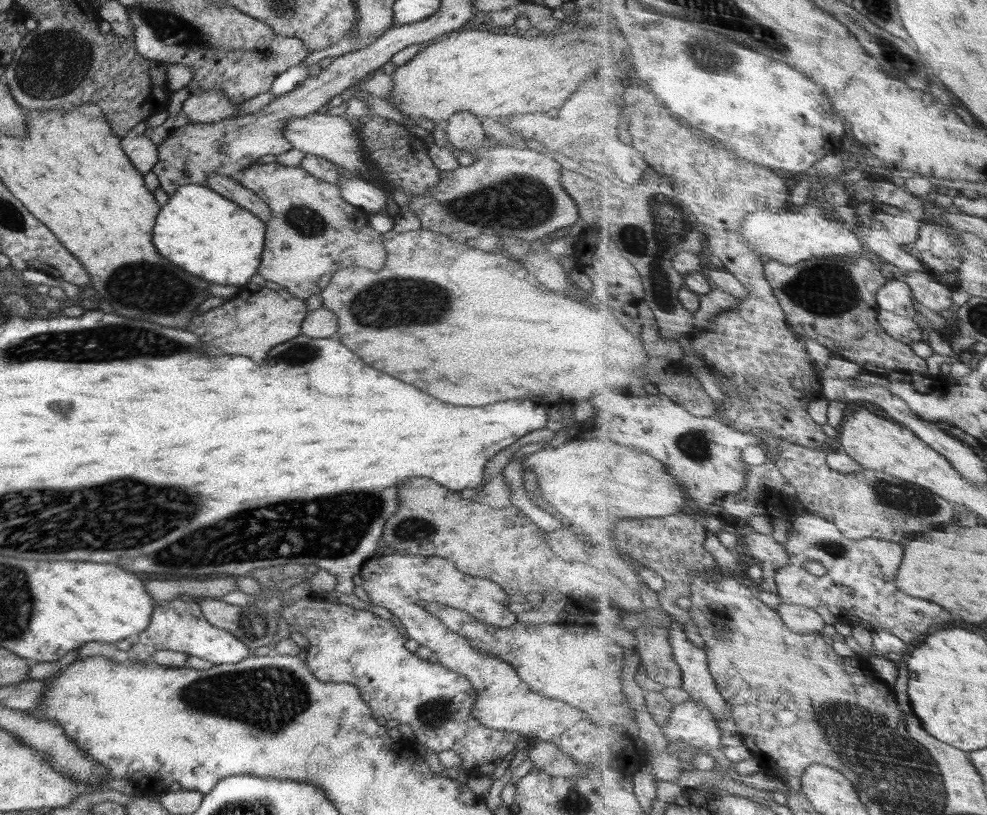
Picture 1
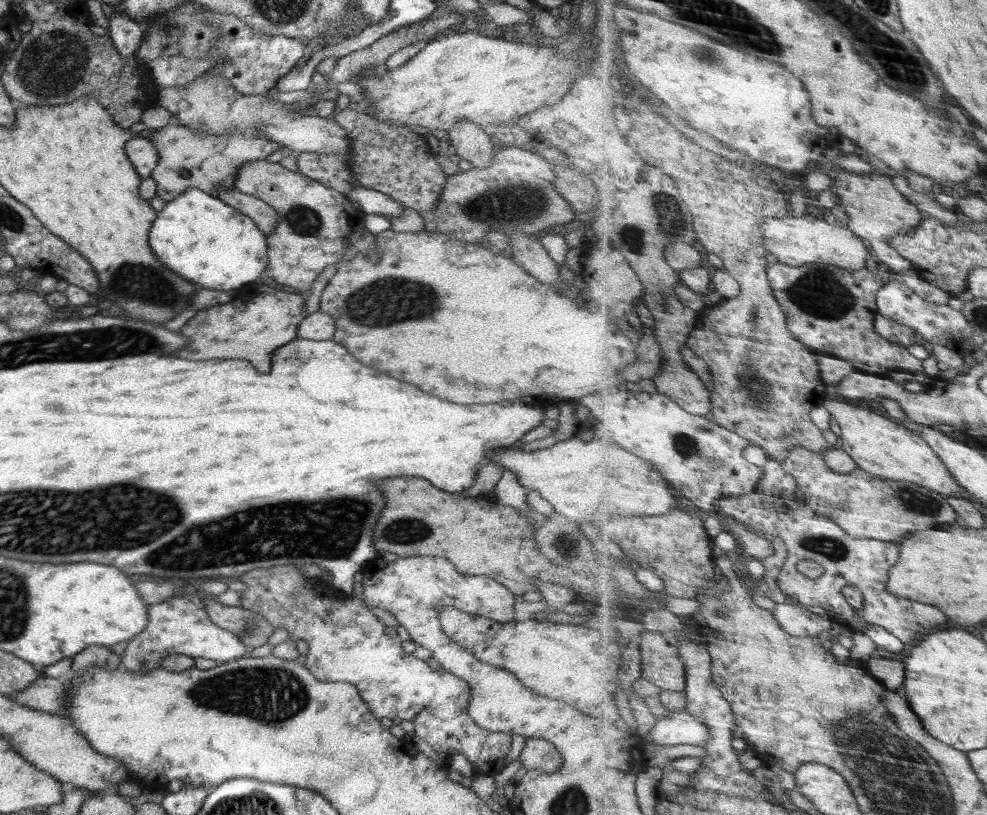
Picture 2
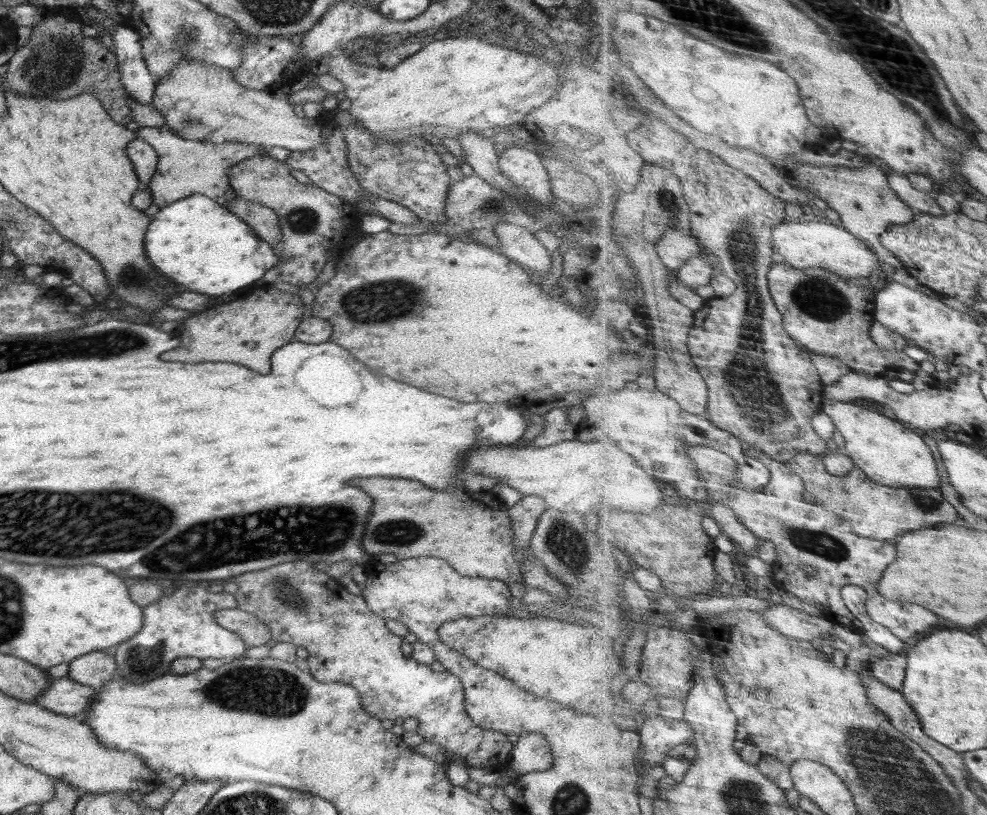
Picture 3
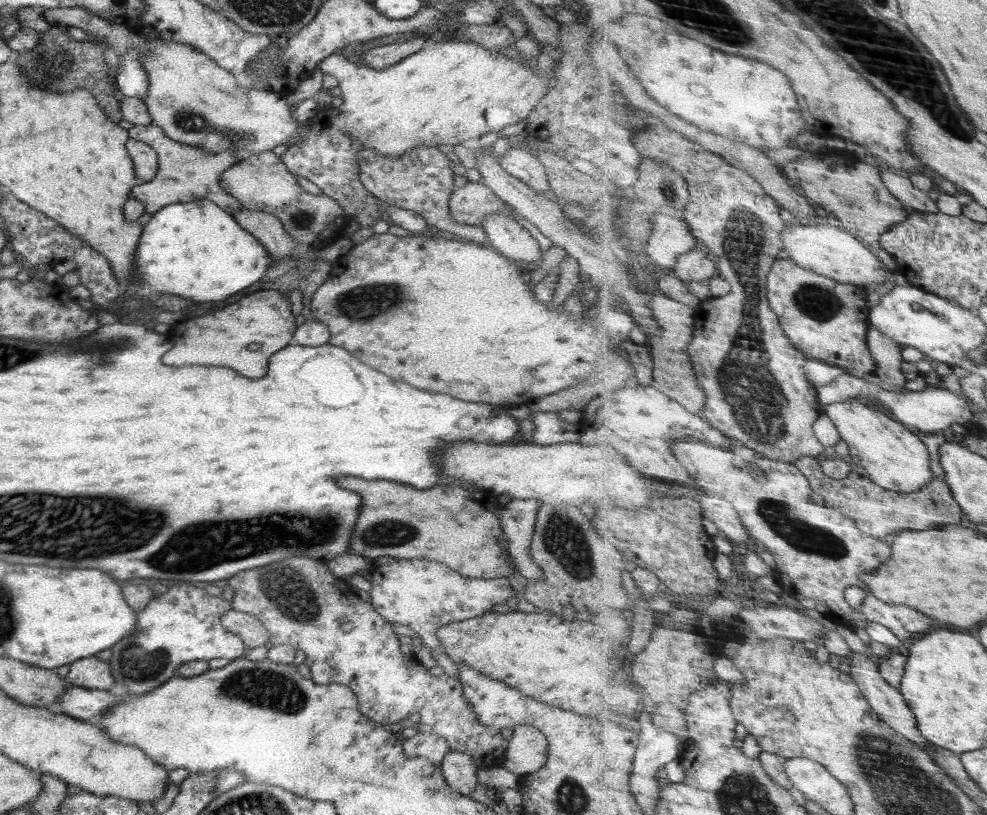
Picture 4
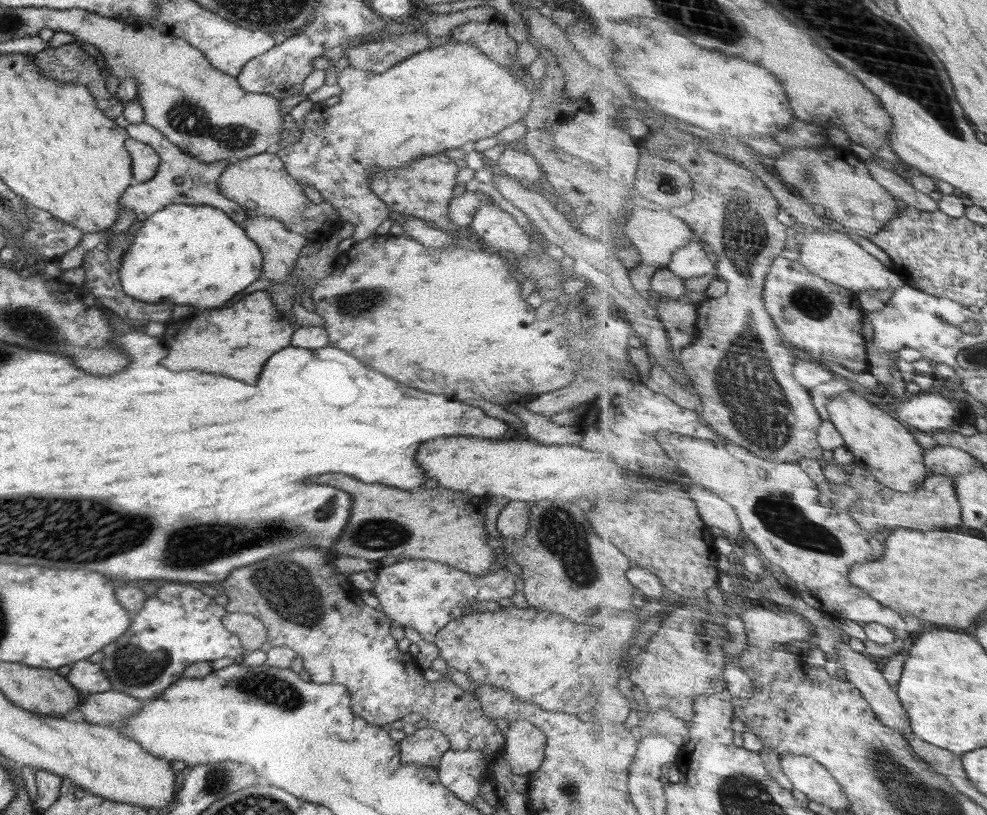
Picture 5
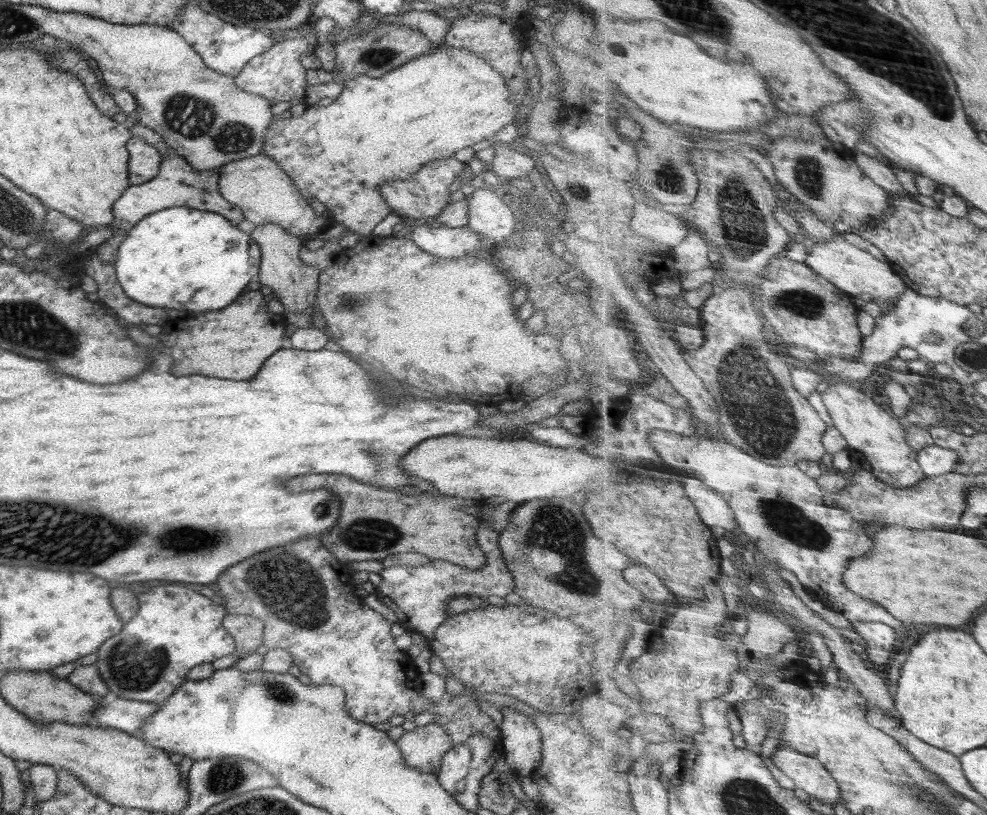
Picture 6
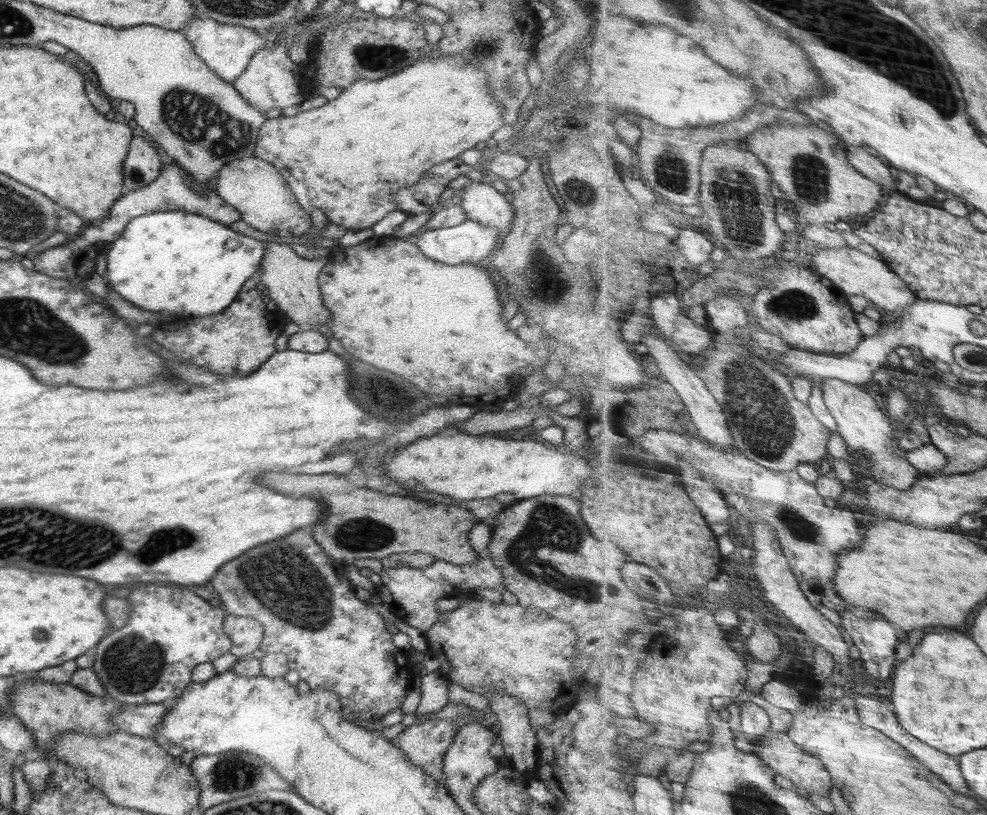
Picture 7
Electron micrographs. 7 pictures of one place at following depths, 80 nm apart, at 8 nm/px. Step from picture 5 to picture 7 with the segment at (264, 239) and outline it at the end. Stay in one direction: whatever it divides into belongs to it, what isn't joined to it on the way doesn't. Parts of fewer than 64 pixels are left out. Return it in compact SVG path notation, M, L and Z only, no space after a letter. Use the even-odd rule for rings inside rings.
M268 242L264 243L264 246L266 246L266 251L264 251L261 262L260 287L268 289L272 302L278 307L278 312L291 323L297 324L301 330L319 330L321 324L330 326L330 312L322 304L323 298L318 283L318 276L329 259L306 260L300 258L290 244L288 246L288 244Z

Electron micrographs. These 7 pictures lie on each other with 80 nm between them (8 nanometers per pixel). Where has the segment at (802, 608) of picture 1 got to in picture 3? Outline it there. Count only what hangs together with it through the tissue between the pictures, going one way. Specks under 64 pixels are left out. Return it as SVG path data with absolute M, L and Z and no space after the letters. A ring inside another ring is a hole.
M773 604L765 611L767 624L782 634L804 640L814 640L820 637L832 636L836 622L824 617L812 616L787 605Z

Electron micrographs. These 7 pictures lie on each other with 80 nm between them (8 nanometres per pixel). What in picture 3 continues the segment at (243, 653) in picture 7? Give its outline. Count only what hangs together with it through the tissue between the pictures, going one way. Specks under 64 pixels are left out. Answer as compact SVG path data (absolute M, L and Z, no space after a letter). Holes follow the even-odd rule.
M220 607L215 612L215 619L222 628L235 632L248 648L266 645L271 639L269 628L255 614L238 607Z

